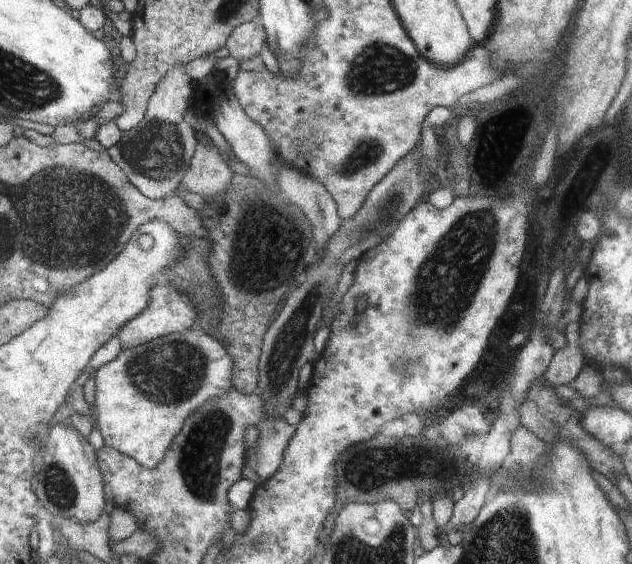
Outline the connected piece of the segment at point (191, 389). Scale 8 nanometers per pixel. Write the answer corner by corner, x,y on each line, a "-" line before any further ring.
193,327
185,332
170,333
167,336
158,338
157,340
148,341
146,344
138,345
134,348
122,348
117,358
102,365
97,372
94,373
96,379
96,392
95,392
95,414
97,417
94,420
94,425
98,427
101,435
103,436
104,443
111,446
121,453
131,457
135,463
147,467
149,469
157,468
161,463
163,456
166,454
167,448
172,444
175,436
181,431
185,420
195,409
201,404
214,399
217,396
226,395
233,387
233,359
231,359
227,349
215,337
210,336
207,332

